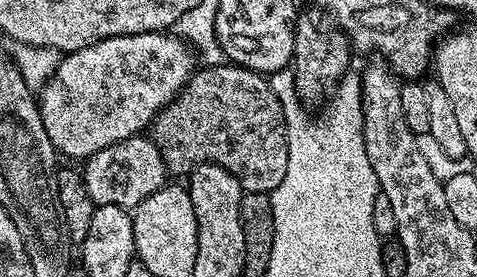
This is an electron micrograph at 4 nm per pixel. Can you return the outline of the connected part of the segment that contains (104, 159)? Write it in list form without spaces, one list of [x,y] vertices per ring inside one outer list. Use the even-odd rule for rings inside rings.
[[[141,133],[115,145],[107,145],[107,149],[99,149],[99,153],[90,155],[84,160],[83,174],[87,193],[91,193],[91,201],[98,207],[115,205],[126,209],[135,208],[167,183],[165,162],[159,149],[153,144],[152,138]]]

